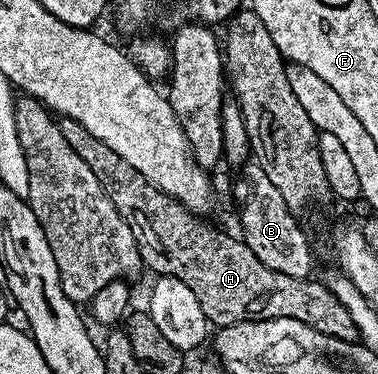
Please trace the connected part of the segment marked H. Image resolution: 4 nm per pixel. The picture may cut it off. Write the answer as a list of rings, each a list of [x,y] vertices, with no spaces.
[[[59,117],[58,122],[66,142],[97,175],[105,195],[112,200],[121,219],[129,223],[129,231],[133,231],[133,239],[137,239],[144,266],[148,270],[151,268],[155,275],[181,279],[197,295],[201,309],[212,326],[265,319],[297,319],[297,323],[313,327],[313,331],[321,331],[321,335],[359,341],[358,329],[349,311],[322,280],[293,279],[293,275],[281,275],[281,271],[265,267],[265,263],[261,263],[261,259],[257,259],[257,255],[253,255],[238,236],[230,237],[206,225],[202,216],[190,213],[184,205],[153,187],[141,171],[125,163],[125,159],[121,159],[117,151],[105,147],[101,139],[93,139],[81,123],[68,117]]]

